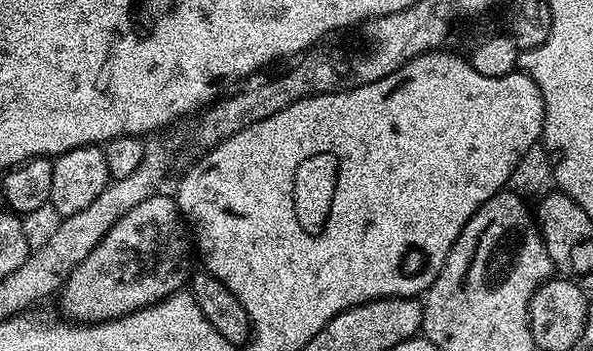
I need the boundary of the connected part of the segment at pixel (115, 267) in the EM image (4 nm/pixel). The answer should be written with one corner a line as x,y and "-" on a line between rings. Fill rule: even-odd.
162,193
150,195
132,208
131,212
122,216
116,224
112,224
108,236
104,236
104,240
100,240
100,244
96,244
96,248
68,276
60,294
62,310
67,314
63,315
67,319
78,324
111,322
114,318
122,318
125,314
163,302
179,293
189,283
192,273
192,242
188,237
188,226
178,210
177,199

